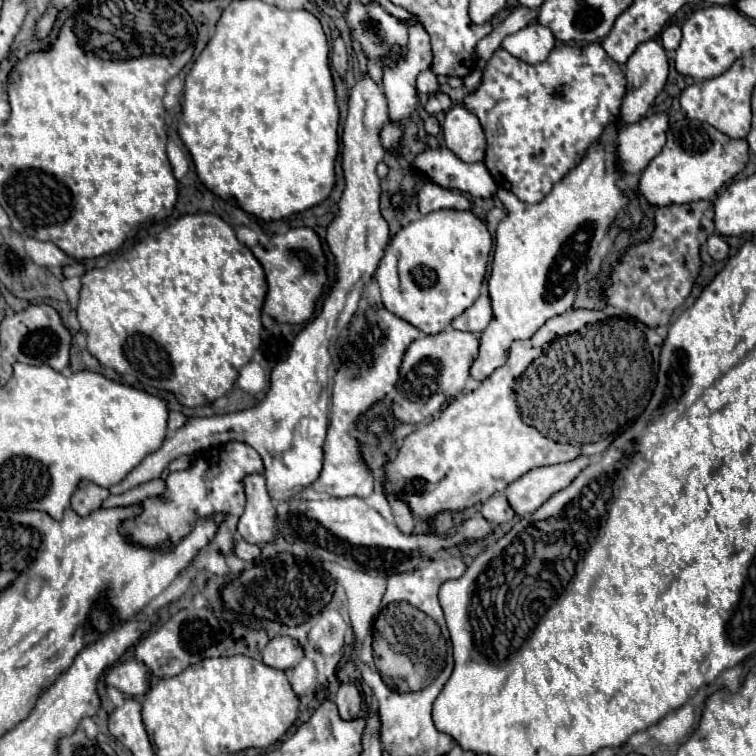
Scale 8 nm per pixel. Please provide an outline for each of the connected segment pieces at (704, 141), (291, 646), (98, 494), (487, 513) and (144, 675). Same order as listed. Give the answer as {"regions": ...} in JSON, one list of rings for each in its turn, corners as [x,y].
{"regions":[[[[682,119],[670,123],[666,145],[642,171],[638,189],[650,205],[682,205],[700,199],[714,201],[718,189],[746,167],[748,157],[748,143],[744,139],[732,139],[708,123]]],[[[274,637],[262,651],[262,661],[274,669],[292,669],[302,661],[304,653],[296,639],[292,637]]],[[[86,483],[86,485],[78,487],[76,493],[72,495],[72,509],[74,509],[78,515],[86,517],[86,515],[90,515],[94,509],[98,509],[108,495],[110,495],[108,489],[98,487],[98,485],[94,485],[94,483]]],[[[502,493],[492,495],[492,497],[482,505],[480,513],[482,513],[482,517],[488,519],[492,525],[502,525],[502,523],[506,523],[506,521],[510,521],[510,519],[514,517],[512,507],[508,505],[508,501],[506,501],[506,497],[504,497]]],[[[136,659],[116,663],[106,673],[106,685],[132,697],[144,695],[150,687],[148,669],[142,663],[136,663]]]]}

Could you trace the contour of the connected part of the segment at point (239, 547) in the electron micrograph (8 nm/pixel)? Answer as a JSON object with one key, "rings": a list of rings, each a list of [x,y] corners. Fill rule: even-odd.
{"rings":[[[238,539],[236,545],[234,545],[234,553],[238,557],[242,557],[242,559],[252,561],[252,559],[256,559],[260,555],[260,547],[258,545],[252,545],[252,543],[246,543],[244,539]]]}

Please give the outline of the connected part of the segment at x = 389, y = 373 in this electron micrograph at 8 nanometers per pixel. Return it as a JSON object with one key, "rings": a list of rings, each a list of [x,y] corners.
{"rings":[[[372,305],[368,307],[362,315],[354,315],[348,327],[348,333],[344,335],[340,347],[338,347],[338,359],[340,365],[336,367],[336,375],[334,375],[334,385],[332,385],[332,407],[330,407],[330,427],[328,427],[328,435],[324,441],[324,469],[322,475],[310,485],[312,491],[324,491],[332,497],[368,497],[374,491],[374,475],[368,469],[364,457],[362,457],[362,443],[352,437],[350,433],[358,429],[358,421],[362,419],[362,415],[378,401],[384,401],[396,387],[398,383],[398,367],[402,361],[402,355],[406,351],[406,347],[420,337],[420,331],[410,325],[408,321],[400,319],[398,315],[390,313],[384,305]]]}

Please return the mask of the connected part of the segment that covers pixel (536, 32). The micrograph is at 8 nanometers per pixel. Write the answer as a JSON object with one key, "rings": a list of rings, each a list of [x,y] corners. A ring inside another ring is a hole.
{"rings":[[[532,23],[524,29],[520,29],[514,35],[508,35],[502,41],[502,47],[514,55],[516,59],[530,63],[530,65],[538,65],[542,63],[550,51],[554,49],[556,39],[552,35],[552,31],[548,31],[548,27],[540,25],[540,23]]]}

